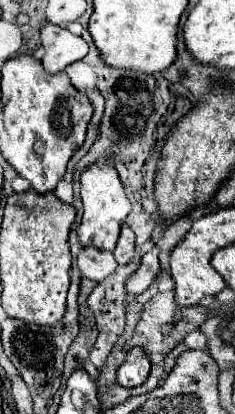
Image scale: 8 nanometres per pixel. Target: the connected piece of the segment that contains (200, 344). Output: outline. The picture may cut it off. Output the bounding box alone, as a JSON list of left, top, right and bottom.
[183,330,207,350]

